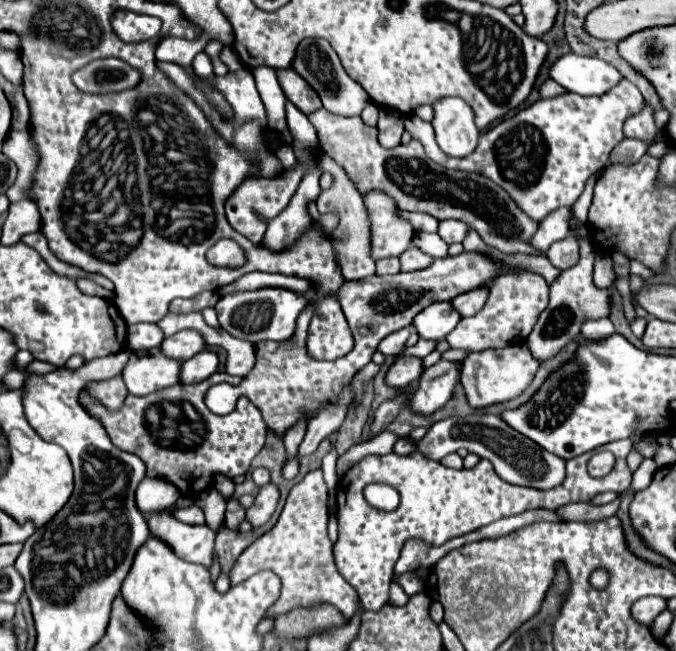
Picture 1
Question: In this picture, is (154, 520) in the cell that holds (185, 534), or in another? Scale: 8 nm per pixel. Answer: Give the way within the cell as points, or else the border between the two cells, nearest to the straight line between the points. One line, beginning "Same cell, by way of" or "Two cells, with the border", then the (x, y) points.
Same cell, by way of (170, 521)

